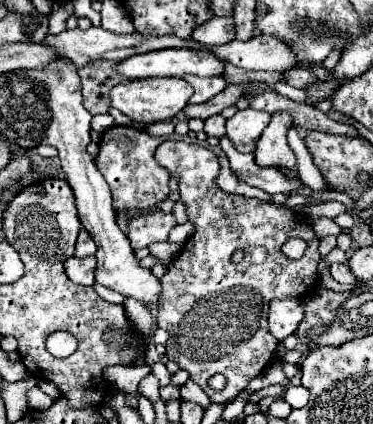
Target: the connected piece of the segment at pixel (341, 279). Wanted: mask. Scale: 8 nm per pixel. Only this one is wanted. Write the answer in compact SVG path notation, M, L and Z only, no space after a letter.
M338 263L330 265L330 275L332 275L338 283L350 283L350 285L356 283L356 277L354 277L352 271L348 269L348 265L338 265Z

